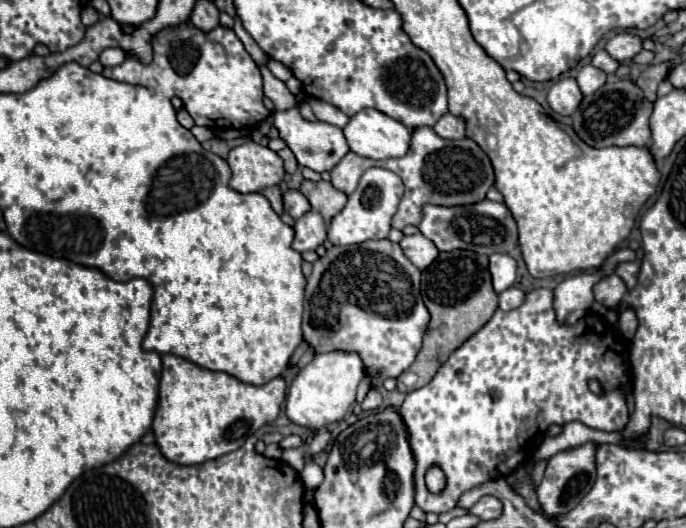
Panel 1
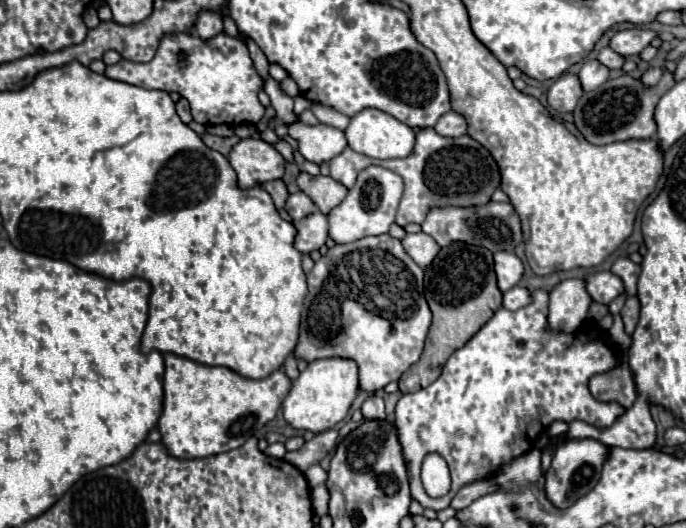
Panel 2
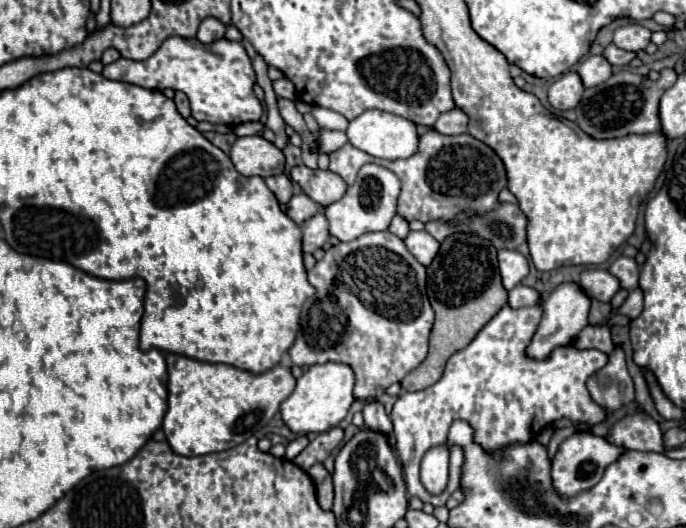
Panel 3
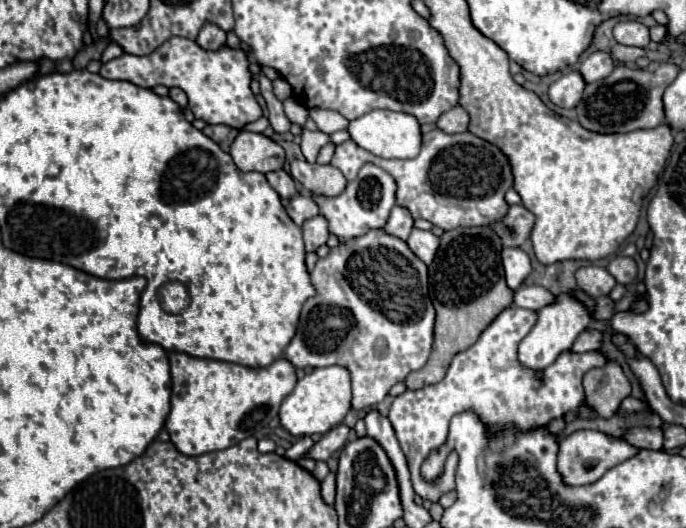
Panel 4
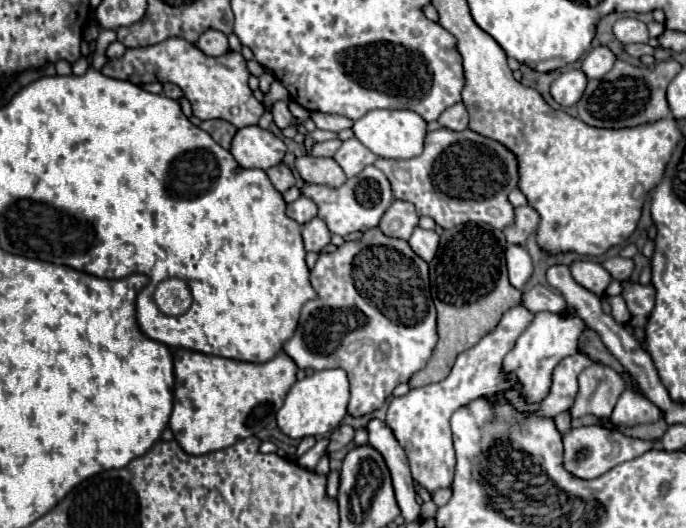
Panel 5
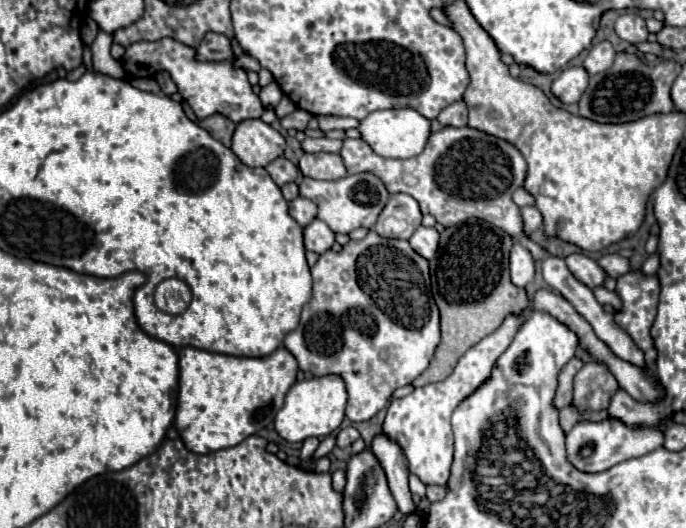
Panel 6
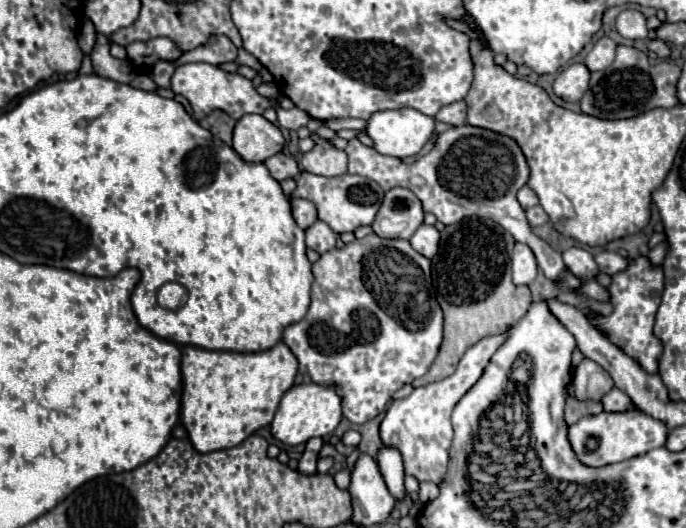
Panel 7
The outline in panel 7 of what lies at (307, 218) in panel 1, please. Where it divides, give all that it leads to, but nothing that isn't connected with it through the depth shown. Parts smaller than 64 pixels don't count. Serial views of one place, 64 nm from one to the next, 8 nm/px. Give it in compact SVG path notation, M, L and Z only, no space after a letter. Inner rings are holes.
M316 220L308 230L306 230L306 246L316 250L318 254L324 254L336 246L338 234L322 220Z

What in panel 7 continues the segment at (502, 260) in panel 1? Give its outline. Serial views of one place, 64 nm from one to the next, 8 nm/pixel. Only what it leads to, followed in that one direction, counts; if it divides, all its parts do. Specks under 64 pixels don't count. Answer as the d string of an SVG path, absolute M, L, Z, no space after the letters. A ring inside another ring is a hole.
M516 242L512 254L512 276L516 284L530 284L538 274L538 264L534 252L526 246Z

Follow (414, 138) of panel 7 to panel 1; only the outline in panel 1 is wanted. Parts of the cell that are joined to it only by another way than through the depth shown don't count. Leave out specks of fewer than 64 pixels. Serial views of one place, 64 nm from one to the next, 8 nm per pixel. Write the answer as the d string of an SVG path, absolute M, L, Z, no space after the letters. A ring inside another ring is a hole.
M374 108L354 114L344 128L350 150L374 160L406 154L410 148L410 134L412 132L404 124Z

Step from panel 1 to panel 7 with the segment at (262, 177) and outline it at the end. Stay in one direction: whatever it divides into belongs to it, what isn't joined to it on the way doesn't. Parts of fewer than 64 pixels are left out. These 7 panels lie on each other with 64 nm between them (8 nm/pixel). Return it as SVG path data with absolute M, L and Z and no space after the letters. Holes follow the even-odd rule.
M246 114L236 122L232 148L248 162L264 162L284 148L284 136L264 116Z

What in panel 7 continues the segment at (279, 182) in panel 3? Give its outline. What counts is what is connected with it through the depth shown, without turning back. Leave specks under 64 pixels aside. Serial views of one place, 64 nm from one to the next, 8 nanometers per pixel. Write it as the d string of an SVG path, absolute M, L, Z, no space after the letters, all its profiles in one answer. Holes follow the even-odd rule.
M282 152L270 156L270 158L264 162L264 166L270 170L272 178L276 178L278 182L282 182L282 180L286 180L286 178L296 178L296 176L300 174L300 168L298 168L296 160L290 158L290 156L286 156L286 154L282 154Z

